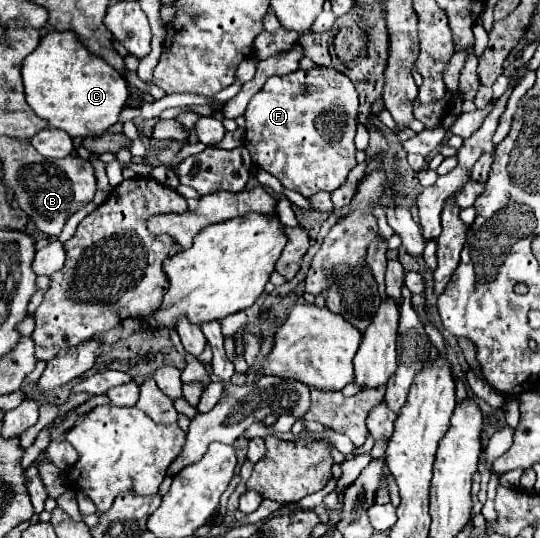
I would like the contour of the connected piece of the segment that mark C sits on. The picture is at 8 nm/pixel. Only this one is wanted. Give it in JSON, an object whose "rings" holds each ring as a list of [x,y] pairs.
{"rings":[[[70,30],[64,32],[48,32],[38,48],[24,58],[22,64],[22,82],[24,82],[24,96],[28,106],[36,112],[36,116],[48,120],[52,128],[66,130],[70,136],[100,136],[112,124],[116,124],[120,110],[128,98],[126,80],[100,56],[86,50],[86,46],[78,40],[78,36]]]}

